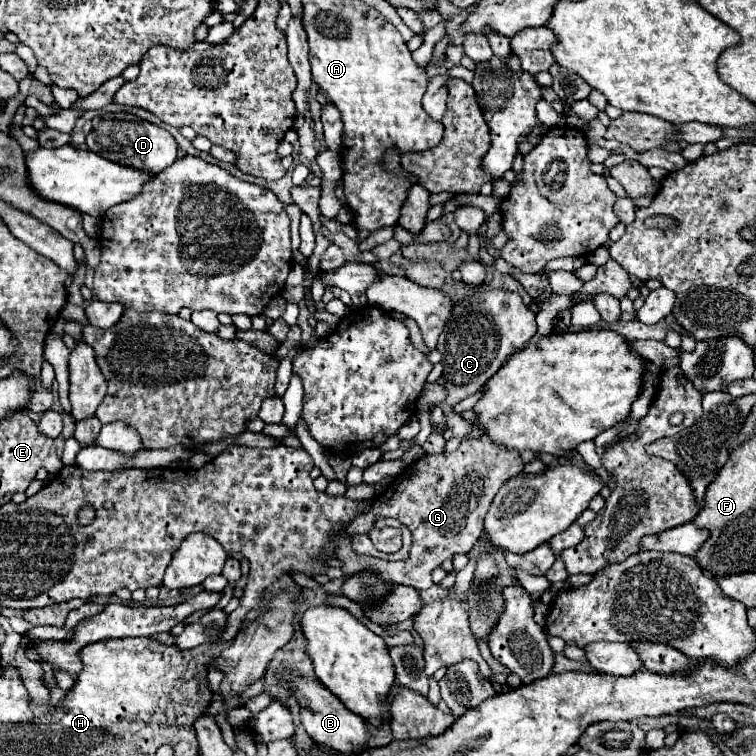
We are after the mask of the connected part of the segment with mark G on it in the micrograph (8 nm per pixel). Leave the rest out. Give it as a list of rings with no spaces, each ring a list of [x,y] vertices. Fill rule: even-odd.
[[[486,437],[462,441],[450,455],[420,457],[416,463],[408,465],[382,495],[374,499],[372,511],[362,513],[348,527],[348,533],[366,533],[372,529],[376,517],[400,519],[412,531],[410,559],[402,563],[388,563],[374,557],[356,555],[348,545],[346,533],[344,541],[340,541],[336,547],[336,557],[344,561],[344,575],[370,569],[376,571],[382,581],[396,581],[398,585],[410,585],[418,591],[432,587],[430,573],[440,567],[444,559],[452,559],[456,553],[468,553],[472,549],[472,545],[482,537],[488,503],[494,499],[502,483],[520,475],[522,471],[524,461],[520,459],[520,453],[500,449]]]

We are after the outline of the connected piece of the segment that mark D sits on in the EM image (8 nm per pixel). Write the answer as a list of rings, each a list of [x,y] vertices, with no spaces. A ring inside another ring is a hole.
[[[102,117],[92,119],[92,131],[86,135],[86,145],[90,151],[108,157],[110,161],[132,165],[138,169],[148,169],[150,173],[160,173],[162,169],[172,165],[176,161],[176,151],[178,151],[174,137],[166,129],[150,121],[128,121],[128,119],[120,121]]]

